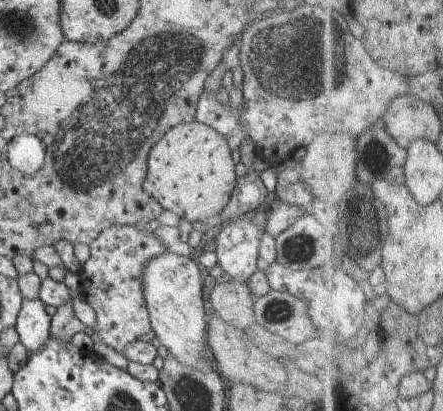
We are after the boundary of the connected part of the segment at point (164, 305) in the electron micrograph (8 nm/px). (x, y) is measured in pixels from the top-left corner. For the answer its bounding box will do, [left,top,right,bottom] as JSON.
[141,252,210,368]

